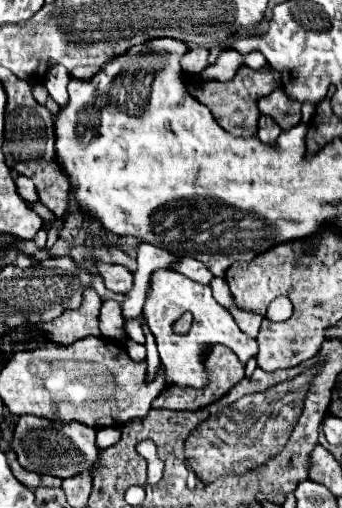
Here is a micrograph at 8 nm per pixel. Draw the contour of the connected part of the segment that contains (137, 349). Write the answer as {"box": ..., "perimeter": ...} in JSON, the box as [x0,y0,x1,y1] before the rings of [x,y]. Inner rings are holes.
{"box":[127,339,145,361],"perimeter":[[[127,339],[127,353],[129,353],[131,359],[141,361],[141,359],[145,359],[145,345],[135,343],[133,339]]]}

